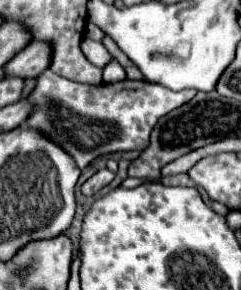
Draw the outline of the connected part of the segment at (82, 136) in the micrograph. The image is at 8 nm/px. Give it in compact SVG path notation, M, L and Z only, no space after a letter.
M46 69L38 77L38 85L28 97L36 109L28 117L26 127L44 131L76 159L80 169L84 169L90 161L106 153L134 149L144 151L156 121L190 101L194 95L194 89L170 91L164 85L128 79L108 85L82 85Z

